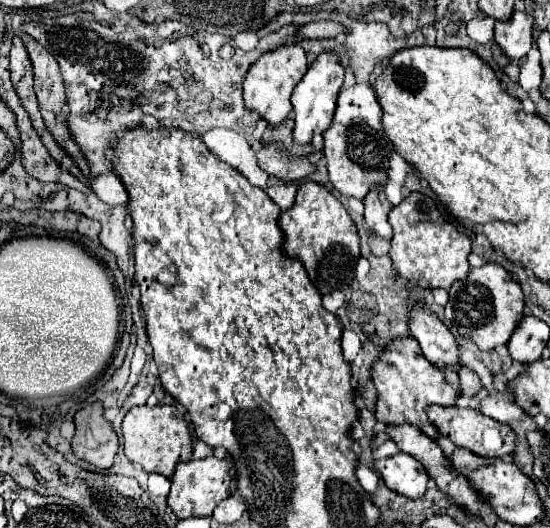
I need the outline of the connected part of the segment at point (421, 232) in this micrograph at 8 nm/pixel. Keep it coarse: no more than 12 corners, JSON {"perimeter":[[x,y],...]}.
{"perimeter":[[428,196],[390,210],[398,276],[448,290],[468,276],[470,238]]}

